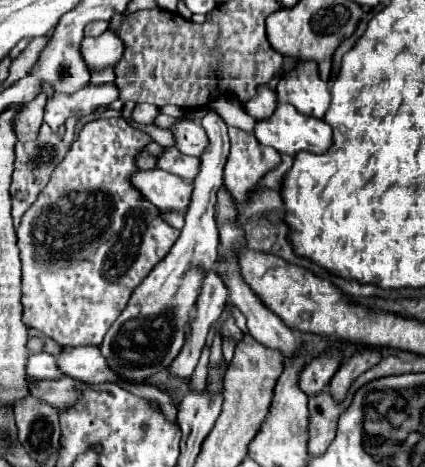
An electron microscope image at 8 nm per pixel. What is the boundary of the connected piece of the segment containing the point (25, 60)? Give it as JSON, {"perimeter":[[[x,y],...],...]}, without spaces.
{"perimeter":[[[46,36],[34,38],[34,40],[28,44],[28,48],[26,48],[18,58],[12,60],[10,76],[6,78],[8,82],[2,84],[2,86],[6,88],[6,86],[10,86],[12,82],[16,82],[16,80],[20,80],[22,76],[26,76],[26,74],[30,72],[30,68],[34,66],[34,62],[38,60],[38,56],[40,56],[40,52],[42,52],[42,48],[44,48],[46,44],[48,44],[48,38],[46,38]]]}

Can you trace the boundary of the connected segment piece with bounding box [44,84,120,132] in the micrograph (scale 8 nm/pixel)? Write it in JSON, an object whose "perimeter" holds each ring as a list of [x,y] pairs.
{"perimeter":[[[88,84],[86,88],[80,88],[74,92],[74,96],[58,96],[46,104],[44,122],[52,124],[52,130],[56,132],[58,126],[62,126],[70,116],[92,116],[98,108],[110,106],[114,100],[118,100],[118,88],[114,84]]]}

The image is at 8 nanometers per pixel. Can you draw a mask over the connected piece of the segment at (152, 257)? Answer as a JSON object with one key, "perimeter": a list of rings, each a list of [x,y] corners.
{"perimeter":[[[124,116],[86,122],[38,200],[22,216],[16,234],[22,260],[22,320],[28,328],[50,336],[62,346],[98,346],[134,288],[172,250],[180,230],[172,228],[160,216],[160,210],[142,198],[132,184],[132,176],[138,172],[138,154],[150,142],[148,132],[134,128]]]}

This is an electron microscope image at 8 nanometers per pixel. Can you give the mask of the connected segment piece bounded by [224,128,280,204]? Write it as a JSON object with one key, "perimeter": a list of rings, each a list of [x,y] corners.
{"perimeter":[[[230,128],[230,154],[224,168],[224,184],[230,188],[234,202],[246,204],[256,184],[280,166],[280,154],[274,148],[258,144],[258,140],[238,128]]]}

